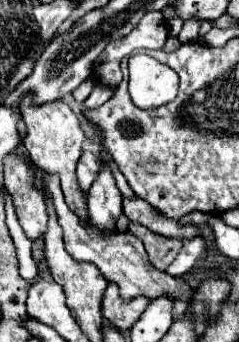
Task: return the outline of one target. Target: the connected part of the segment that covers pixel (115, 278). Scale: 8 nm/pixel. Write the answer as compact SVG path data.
M44 177L44 183L48 187L48 193L54 199L54 207L58 213L58 221L60 227L64 231L64 245L66 251L76 259L76 261L88 261L94 263L98 267L98 271L102 273L102 277L110 283L116 283L120 289L120 297L124 301L132 301L136 297L146 297L148 301L156 299L156 297L170 297L174 301L174 321L184 317L190 309L190 301L192 301L192 289L182 283L176 277L170 277L164 271L158 271L150 265L148 257L146 257L146 249L142 245L142 241L138 241L132 233L108 233L102 235L98 233L92 225L80 225L78 215L72 213L68 209L68 205L64 203L64 195L58 183L58 177Z

